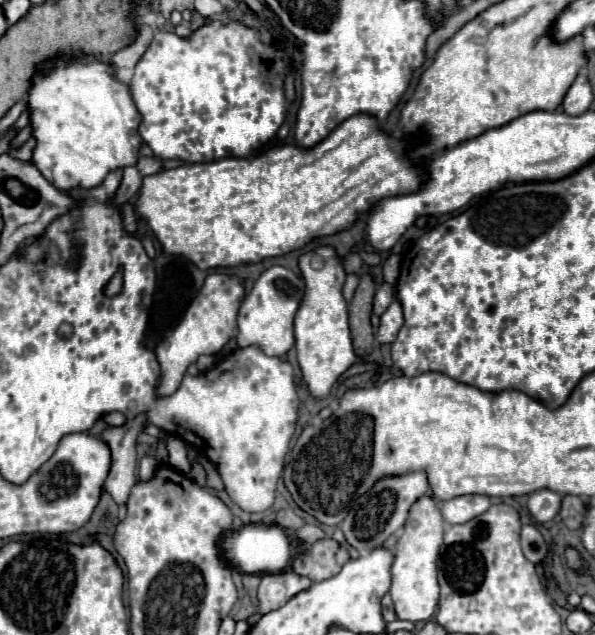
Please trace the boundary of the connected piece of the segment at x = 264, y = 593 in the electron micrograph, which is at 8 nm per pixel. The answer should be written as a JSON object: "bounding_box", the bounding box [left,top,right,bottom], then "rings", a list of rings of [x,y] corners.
{"bounding_box":[258,570,312,612],"rings":[[[286,570],[281,574],[264,574],[260,588],[258,588],[258,600],[260,600],[260,612],[276,610],[284,606],[294,594],[308,588],[312,584],[310,578],[296,574],[294,570]]]}

